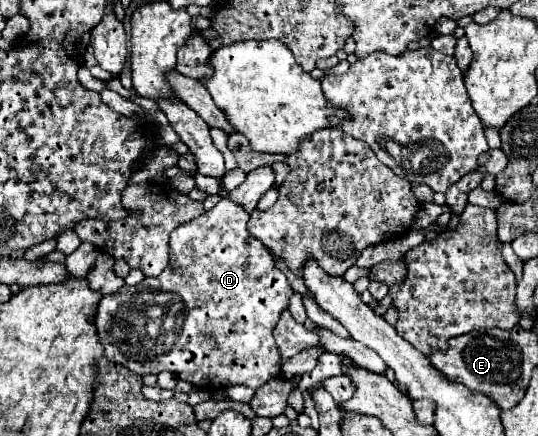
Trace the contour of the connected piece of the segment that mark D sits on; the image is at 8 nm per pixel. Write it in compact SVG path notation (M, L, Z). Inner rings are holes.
M220 199L214 209L174 229L170 235L170 263L160 277L146 277L134 287L124 285L98 303L96 325L104 355L136 375L170 371L178 379L210 391L228 389L232 385L258 389L268 379L280 375L282 357L274 343L272 329L288 309L292 287L286 275L276 269L266 247L246 231L248 217L240 205L234 205L230 199ZM132 301L148 301L144 327L132 329Z

